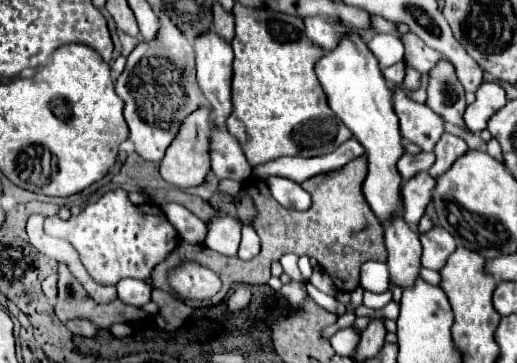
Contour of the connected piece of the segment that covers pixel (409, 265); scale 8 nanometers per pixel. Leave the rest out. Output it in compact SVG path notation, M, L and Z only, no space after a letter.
M395 214L391 220L383 222L385 230L385 246L387 246L387 266L391 274L391 284L407 288L419 276L419 234L407 228L405 220Z

